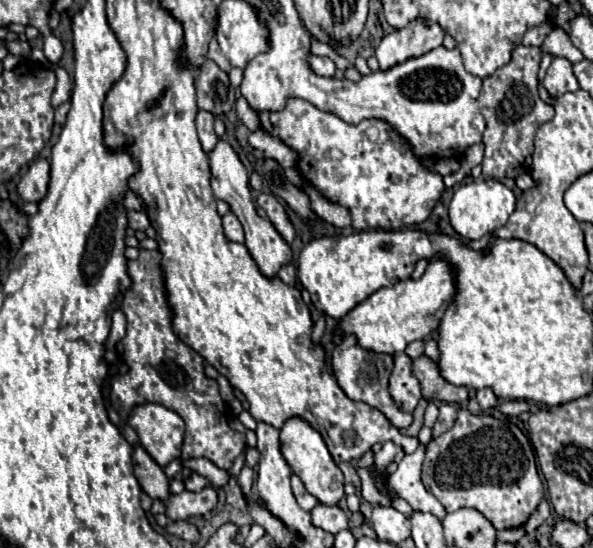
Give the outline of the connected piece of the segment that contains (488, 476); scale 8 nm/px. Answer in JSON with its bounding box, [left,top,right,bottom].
[422,408,544,530]

